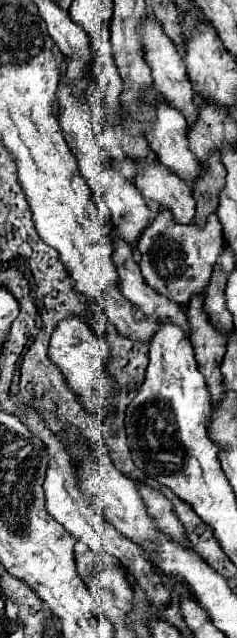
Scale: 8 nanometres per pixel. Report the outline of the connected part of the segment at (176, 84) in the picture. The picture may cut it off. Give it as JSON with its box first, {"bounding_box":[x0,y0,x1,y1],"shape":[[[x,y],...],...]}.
{"bounding_box":[141,19,199,123],"shape":[[[145,19],[141,25],[141,39],[145,45],[145,59],[153,71],[153,79],[155,79],[155,89],[163,95],[163,99],[167,99],[169,107],[175,107],[177,111],[181,111],[181,115],[187,119],[187,123],[195,123],[199,119],[199,107],[195,105],[195,93],[191,87],[191,81],[187,77],[187,69],[185,63],[181,59],[181,55],[177,53],[175,45],[171,43],[171,39],[165,35],[165,31],[153,21],[153,19]]]}

